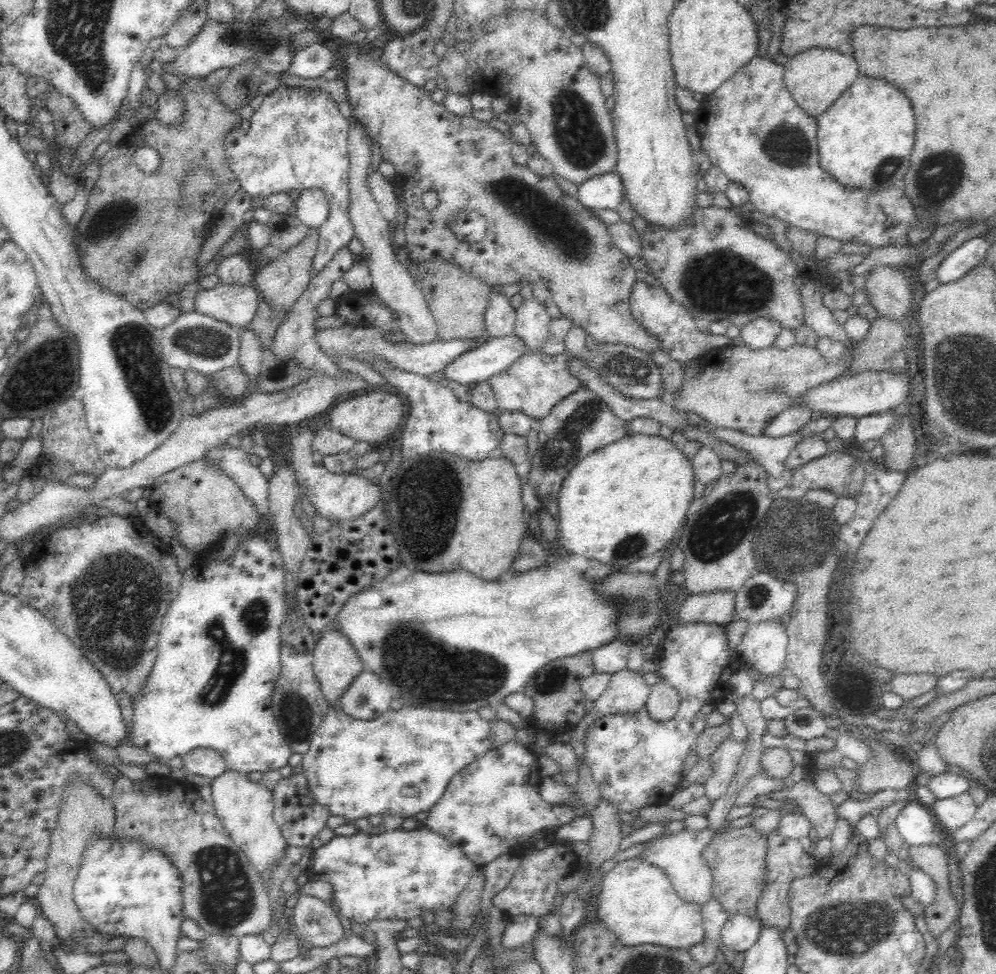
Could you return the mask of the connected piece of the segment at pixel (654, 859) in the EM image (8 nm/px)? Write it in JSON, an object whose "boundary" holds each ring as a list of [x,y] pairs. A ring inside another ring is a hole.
{"boundary":[[[712,829],[701,831],[682,830],[670,836],[662,836],[662,834],[660,834],[647,842],[647,846],[639,855],[639,858],[645,860],[648,864],[653,864],[661,868],[666,876],[668,876],[676,895],[678,895],[682,901],[694,903],[702,908],[705,902],[712,899],[713,877],[710,867],[708,867],[706,861],[700,857],[700,854],[702,854],[702,850],[704,850],[706,844],[708,844],[714,836]]]}

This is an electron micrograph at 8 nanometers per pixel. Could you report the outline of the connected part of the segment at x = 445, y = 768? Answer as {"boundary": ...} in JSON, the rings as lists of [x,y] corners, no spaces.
{"boundary":[[[404,704],[403,707],[397,710],[392,708],[388,709],[378,718],[362,721],[346,715],[344,711],[336,707],[330,706],[326,718],[324,718],[318,730],[312,735],[309,750],[302,754],[302,762],[300,765],[302,765],[302,774],[304,774],[308,782],[310,795],[312,795],[313,800],[317,804],[324,806],[331,816],[344,817],[349,823],[358,819],[368,819],[375,815],[382,815],[382,817],[399,816],[404,819],[409,819],[415,817],[418,813],[432,810],[442,800],[450,780],[456,774],[460,773],[460,770],[463,770],[468,764],[472,764],[472,762],[481,758],[490,750],[493,750],[491,743],[491,724],[486,719],[481,718],[476,711],[461,713],[451,710],[430,710],[430,708],[416,708],[416,706]]]}

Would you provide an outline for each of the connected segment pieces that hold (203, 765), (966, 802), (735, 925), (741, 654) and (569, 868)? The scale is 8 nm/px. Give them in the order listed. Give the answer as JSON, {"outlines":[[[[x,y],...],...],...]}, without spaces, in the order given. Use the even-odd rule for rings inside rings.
{"outlines":[[[[208,748],[192,750],[181,758],[184,760],[183,770],[192,775],[214,780],[227,770],[224,758]]],[[[968,791],[952,798],[936,799],[928,808],[938,825],[948,834],[972,820],[977,810]]],[[[730,915],[720,932],[721,948],[730,956],[748,950],[762,928],[763,922],[748,915]]],[[[778,619],[752,625],[737,648],[737,662],[754,667],[764,678],[788,672],[785,663],[788,635],[784,628],[785,623]]],[[[552,838],[552,843],[544,849],[534,849],[525,854],[507,888],[493,896],[493,905],[503,911],[506,916],[543,917],[552,912],[554,898],[560,892],[559,881],[565,880],[572,884],[581,872],[573,843],[566,839]]]]}

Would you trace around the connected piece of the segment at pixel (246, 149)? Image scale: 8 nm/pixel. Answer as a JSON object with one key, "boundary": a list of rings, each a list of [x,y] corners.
{"boundary":[[[280,85],[277,90],[269,92],[263,98],[261,106],[250,118],[248,130],[230,128],[224,134],[224,150],[228,164],[238,177],[241,188],[253,198],[265,199],[278,192],[291,190],[303,191],[318,188],[324,191],[329,200],[328,218],[319,228],[319,240],[315,258],[313,260],[313,276],[320,273],[332,261],[334,255],[347,246],[351,238],[355,237],[355,230],[349,217],[350,189],[349,189],[349,150],[347,136],[349,124],[340,111],[338,103],[330,99],[327,93],[317,88],[304,89]]]}

